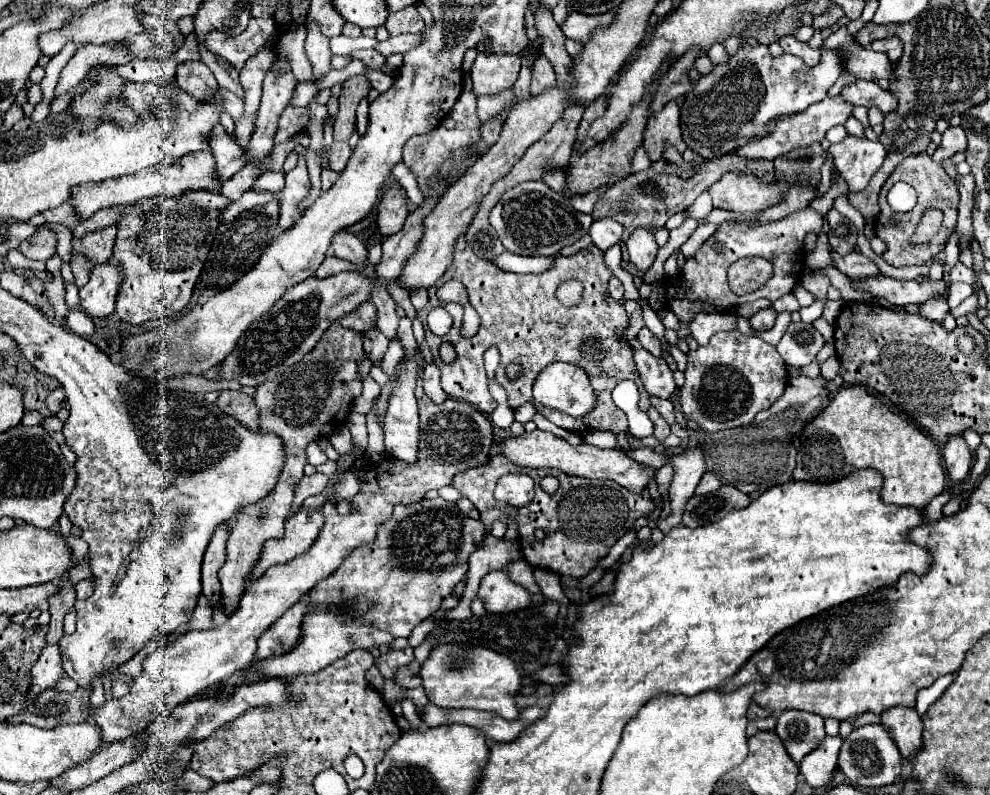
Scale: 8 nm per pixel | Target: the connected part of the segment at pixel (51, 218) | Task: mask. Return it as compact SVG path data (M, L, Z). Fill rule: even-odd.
M64 202L64 204L60 204L58 208L54 208L54 210L46 210L46 212L42 212L42 216L46 218L46 222L48 224L52 224L52 222L64 222L66 226L76 226L76 214L68 208L68 204Z

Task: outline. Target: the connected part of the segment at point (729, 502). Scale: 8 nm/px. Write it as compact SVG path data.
M726 484L716 494L692 496L684 506L682 524L688 526L688 528L706 526L710 522L724 518L732 510L746 508L748 504L750 504L750 498L746 494L742 494L738 488Z

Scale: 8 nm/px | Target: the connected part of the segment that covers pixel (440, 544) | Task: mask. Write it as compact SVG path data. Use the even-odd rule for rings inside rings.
M426 498L410 506L396 504L392 520L382 524L374 544L356 548L332 576L318 582L318 586L304 596L310 614L304 618L302 642L284 656L256 662L256 668L272 678L314 674L352 650L368 650L390 644L396 638L408 638L410 632L452 594L454 586L468 572L470 554L484 542L486 534L484 524L462 514L454 502ZM358 596L376 602L362 618L352 620L350 616L336 616L328 610L330 604Z

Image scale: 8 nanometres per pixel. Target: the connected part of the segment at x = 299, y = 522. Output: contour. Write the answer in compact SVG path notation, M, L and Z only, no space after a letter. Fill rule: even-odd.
M302 508L290 520L286 520L286 534L280 540L268 540L264 544L262 556L252 570L252 580L258 580L270 566L286 564L292 558L304 554L316 540L324 524L324 514L320 508Z

